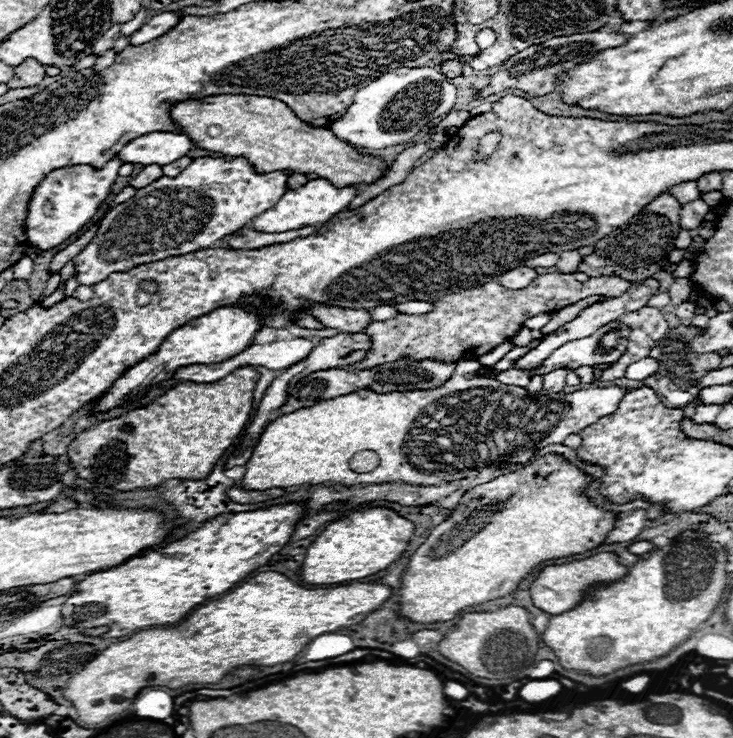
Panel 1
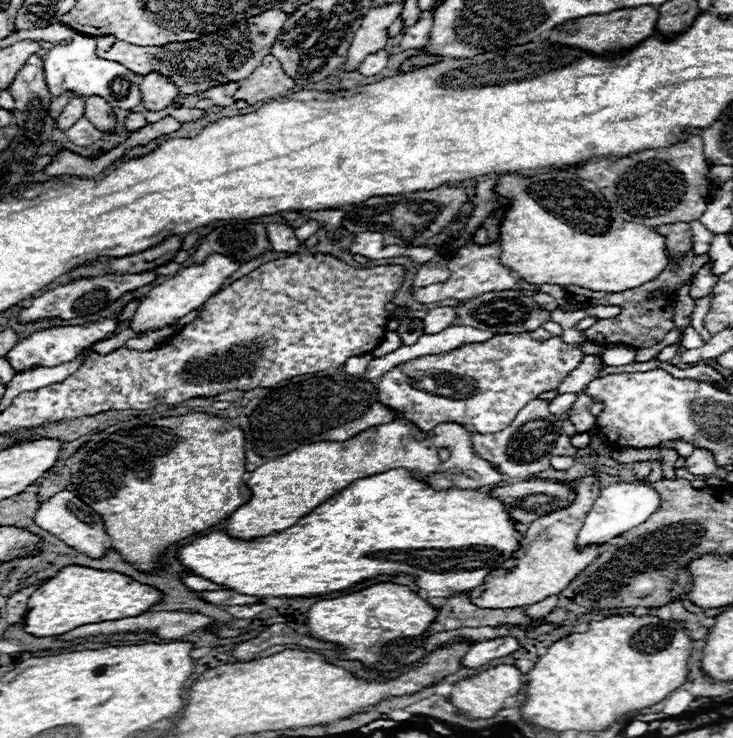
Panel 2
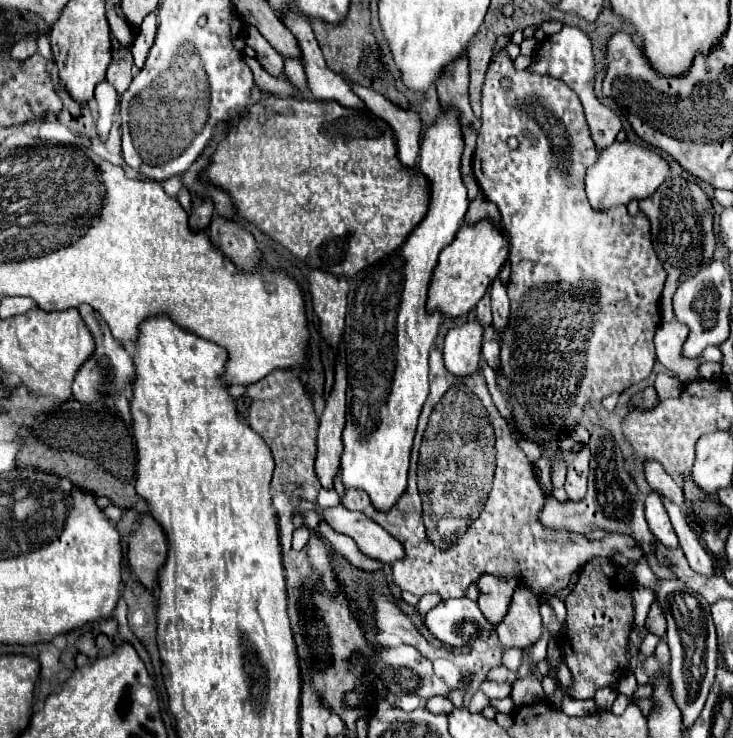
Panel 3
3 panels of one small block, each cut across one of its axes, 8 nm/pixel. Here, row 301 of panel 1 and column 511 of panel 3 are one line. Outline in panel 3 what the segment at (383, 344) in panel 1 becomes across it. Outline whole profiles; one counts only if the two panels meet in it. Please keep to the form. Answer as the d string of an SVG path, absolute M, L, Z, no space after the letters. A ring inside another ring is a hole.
M440 350L430 352L430 394L424 403L418 432L414 440L412 460L410 460L410 474L408 474L408 488L404 496L400 498L400 504L392 508L388 514L380 514L372 508L372 502L364 492L346 490L346 502L344 506L348 510L364 512L368 518L372 518L376 524L380 524L386 532L390 532L402 546L404 546L404 558L392 562L392 580L400 590L406 590L414 596L424 594L438 594L442 600L450 598L466 598L466 590L470 584L476 584L480 576L492 574L502 580L518 580L522 578L522 586L532 590L538 598L544 598L548 594L554 594L562 588L568 588L570 578L576 570L580 570L590 558L596 556L610 556L614 552L624 554L628 560L638 560L646 556L642 546L634 540L634 536L626 534L610 534L602 540L588 540L584 534L572 534L572 532L548 532L540 526L536 514L540 510L540 504L544 504L544 492L540 484L536 482L534 468L528 462L526 454L520 450L520 446L512 440L510 430L506 426L506 420L500 416L498 408L492 404L488 387L480 374L473 374L461 380L455 376L448 376L444 372L444 362L440 356ZM464 384L471 392L482 401L490 424L496 434L496 468L492 478L492 490L488 494L488 500L476 518L476 524L464 532L464 536L446 550L436 548L430 540L426 540L424 522L422 522L422 502L416 488L416 462L418 462L418 448L424 434L424 428L428 424L428 418L434 410L434 406L440 402L440 398L448 392L453 385Z

